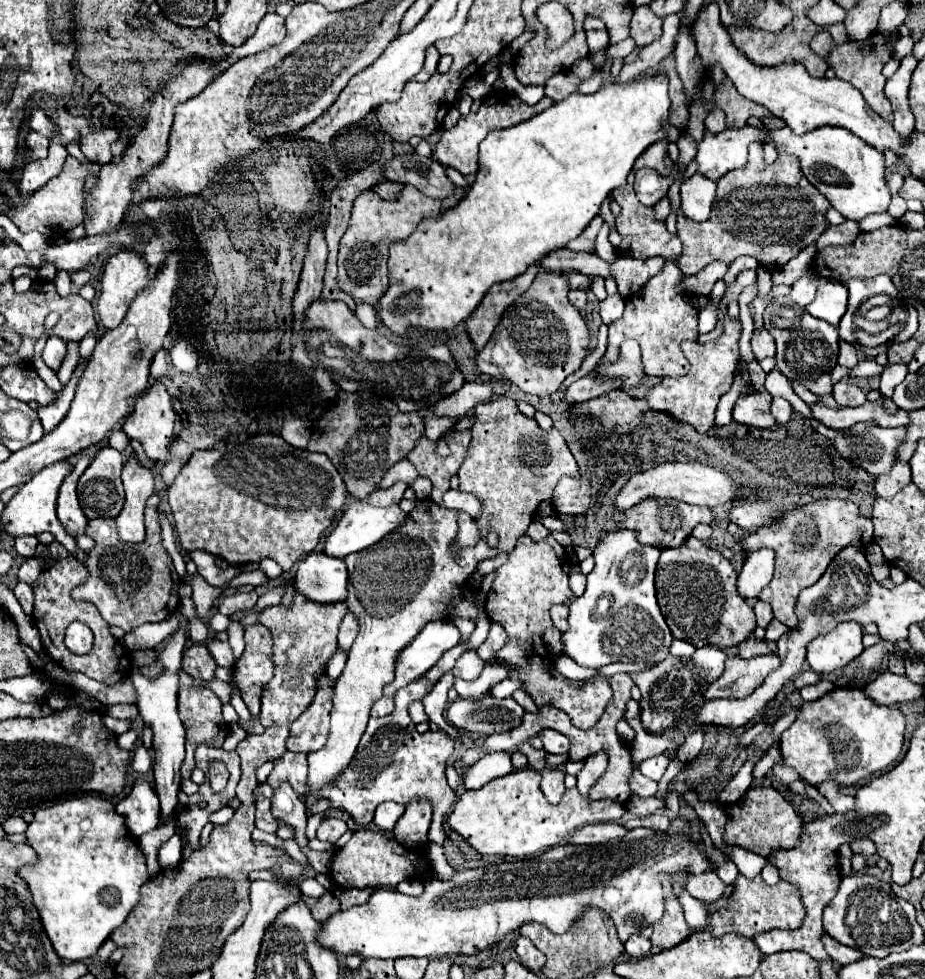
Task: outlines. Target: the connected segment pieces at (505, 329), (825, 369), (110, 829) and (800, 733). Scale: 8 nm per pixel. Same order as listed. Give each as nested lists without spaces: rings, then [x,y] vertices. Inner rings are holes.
[[[540,269],[522,303],[506,309],[500,325],[478,355],[478,369],[496,379],[508,379],[522,391],[546,397],[560,389],[564,379],[580,369],[588,353],[588,329],[578,309],[568,301],[566,277]]]
[[[774,301],[768,303],[766,313],[764,313],[764,327],[772,333],[776,339],[776,367],[780,359],[780,369],[790,381],[796,381],[810,389],[816,395],[828,395],[832,393],[832,383],[830,383],[830,373],[836,367],[836,357],[838,357],[838,331],[834,325],[828,325],[826,321],[820,321],[806,313],[804,309],[796,309],[790,305],[784,305],[780,313],[774,315]],[[776,317],[780,321],[788,321],[788,327],[776,327]]]
[[[84,795],[36,811],[34,821],[28,825],[26,837],[28,845],[38,853],[38,861],[20,869],[20,875],[26,879],[32,891],[36,909],[42,917],[42,925],[58,957],[68,961],[82,961],[92,957],[110,937],[110,933],[118,929],[118,925],[122,925],[138,905],[140,887],[148,881],[144,855],[134,837],[128,833],[124,817],[116,813],[110,801],[98,795]]]
[[[836,687],[818,701],[804,703],[796,721],[780,735],[782,763],[794,767],[800,779],[812,787],[818,787],[824,781],[836,781],[840,787],[850,787],[864,777],[874,777],[886,771],[898,761],[904,741],[904,725],[906,721],[898,707],[876,705],[876,701],[872,701],[860,687]]]

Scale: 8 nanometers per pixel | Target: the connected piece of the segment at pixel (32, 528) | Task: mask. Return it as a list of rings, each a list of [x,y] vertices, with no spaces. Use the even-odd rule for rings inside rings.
[[[58,461],[50,467],[46,467],[44,471],[38,471],[28,483],[24,483],[18,493],[12,497],[10,503],[6,503],[4,511],[2,511],[2,523],[4,523],[4,529],[12,535],[12,537],[18,537],[18,535],[38,535],[42,531],[50,531],[56,541],[60,541],[80,563],[84,563],[88,559],[88,553],[78,549],[76,541],[66,533],[66,529],[62,527],[62,523],[58,521],[56,517],[56,499],[58,499],[58,489],[60,485],[64,483],[66,475],[72,471],[74,467],[68,463],[68,461]]]

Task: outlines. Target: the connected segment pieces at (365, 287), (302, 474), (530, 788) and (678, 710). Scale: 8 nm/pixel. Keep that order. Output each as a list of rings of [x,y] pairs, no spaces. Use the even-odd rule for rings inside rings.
[[[404,185],[396,201],[384,201],[376,191],[362,191],[352,207],[350,227],[340,241],[338,251],[338,287],[348,293],[356,305],[376,305],[390,287],[388,279],[388,247],[396,241],[408,239],[422,219],[438,217],[442,209],[440,199],[424,197],[416,187]]]
[[[258,433],[244,441],[226,443],[224,447],[196,451],[168,487],[174,527],[186,551],[202,549],[226,559],[230,565],[260,563],[270,557],[282,571],[290,571],[294,563],[316,549],[320,535],[332,525],[336,511],[344,509],[348,495],[340,473],[326,453],[296,449],[274,433]]]
[[[522,769],[506,777],[492,779],[492,783],[486,783],[482,789],[464,791],[448,815],[448,825],[456,829],[478,853],[530,857],[538,851],[566,843],[566,837],[588,823],[618,821],[624,813],[626,807],[622,803],[612,799],[586,801],[578,789],[568,789],[560,803],[552,805],[540,791],[540,773]]]
[[[702,647],[696,649],[692,661],[680,661],[672,655],[668,655],[662,663],[654,665],[648,671],[634,673],[632,679],[642,691],[642,725],[648,733],[660,733],[666,727],[672,727],[676,721],[684,719],[684,713],[696,709],[702,703],[702,693],[708,689],[712,681],[716,681],[726,663],[726,653],[716,647]]]

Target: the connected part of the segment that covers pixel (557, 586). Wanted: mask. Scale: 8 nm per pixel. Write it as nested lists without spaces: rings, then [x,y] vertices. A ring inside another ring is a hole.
[[[528,535],[520,537],[516,549],[508,555],[508,561],[498,567],[494,573],[494,583],[486,599],[486,613],[492,621],[500,623],[508,633],[508,643],[496,653],[496,661],[508,667],[508,679],[516,679],[522,683],[522,689],[534,699],[538,707],[554,705],[568,713],[572,723],[578,729],[590,729],[602,717],[608,701],[612,699],[612,687],[608,685],[608,677],[598,679],[600,683],[584,683],[582,687],[572,687],[570,679],[566,679],[552,661],[542,635],[552,627],[550,607],[568,603],[572,599],[572,591],[568,587],[568,571],[570,557],[566,549],[552,537],[544,537],[542,541],[534,541]]]

